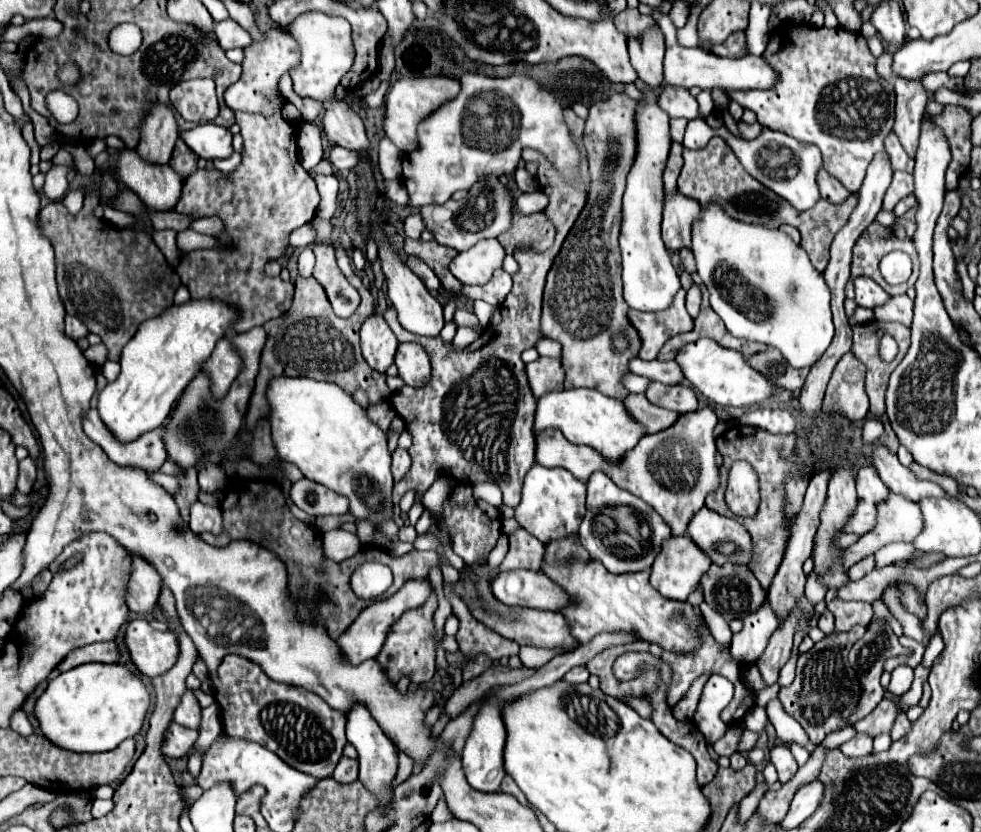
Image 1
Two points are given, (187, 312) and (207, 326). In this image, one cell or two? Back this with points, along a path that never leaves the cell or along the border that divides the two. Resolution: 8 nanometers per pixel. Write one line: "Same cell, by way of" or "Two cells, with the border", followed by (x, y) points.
Same cell, by way of (198, 316)

